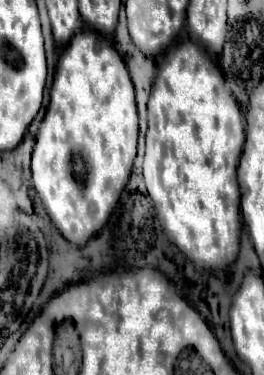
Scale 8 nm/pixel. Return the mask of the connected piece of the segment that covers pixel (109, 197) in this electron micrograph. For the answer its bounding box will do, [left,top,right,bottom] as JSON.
[32,31,138,245]

